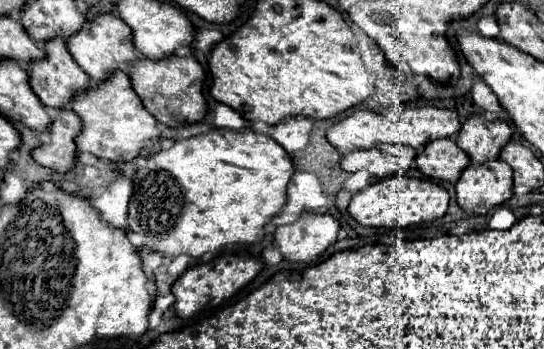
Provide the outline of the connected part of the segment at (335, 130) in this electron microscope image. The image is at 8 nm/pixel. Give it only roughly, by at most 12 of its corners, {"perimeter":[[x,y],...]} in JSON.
{"perimeter":[[356,108],[326,138],[342,152],[382,142],[382,118]]}

